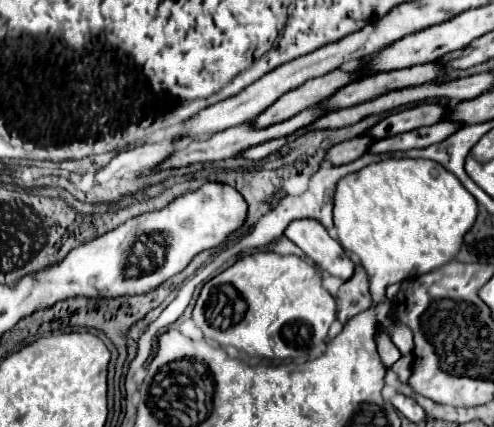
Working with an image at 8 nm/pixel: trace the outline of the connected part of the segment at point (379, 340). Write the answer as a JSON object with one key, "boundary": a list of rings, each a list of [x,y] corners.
{"boundary":[[[386,334],[376,336],[376,346],[378,346],[378,354],[380,354],[384,366],[390,368],[400,358],[400,350],[392,344],[392,340]]]}

